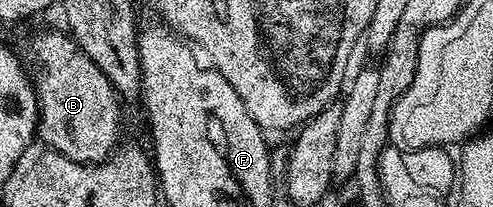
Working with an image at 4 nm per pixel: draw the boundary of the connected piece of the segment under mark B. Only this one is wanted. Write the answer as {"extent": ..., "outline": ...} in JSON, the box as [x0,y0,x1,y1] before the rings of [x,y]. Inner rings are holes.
{"extent":[29,32,122,166],"outline":[[[45,32],[42,36],[35,37],[29,44],[29,52],[37,63],[35,87],[39,109],[39,140],[45,143],[46,149],[71,158],[76,164],[84,166],[104,164],[119,144],[117,135],[121,132],[122,101],[111,86],[111,82],[103,74],[103,70],[95,66],[93,59],[77,45],[72,35],[62,32]]]}

